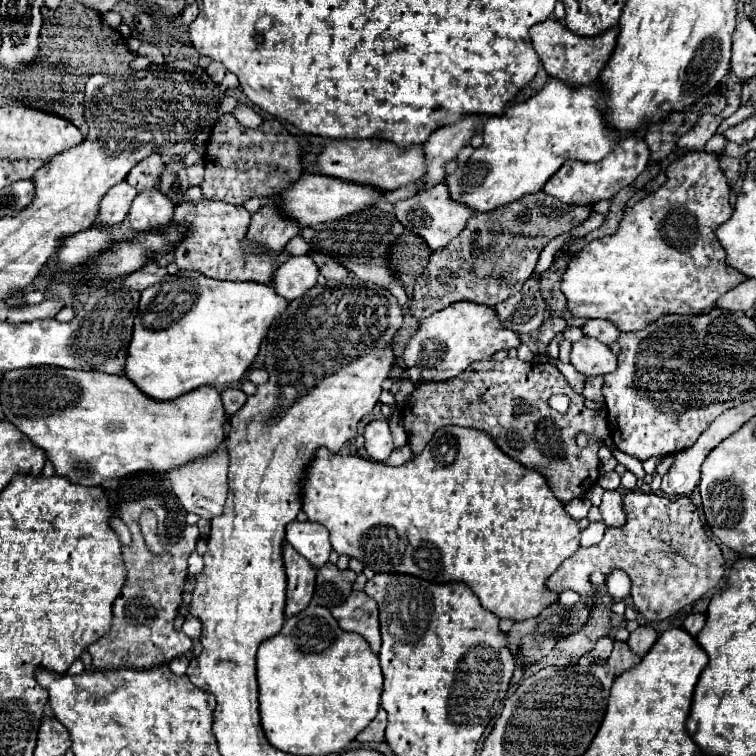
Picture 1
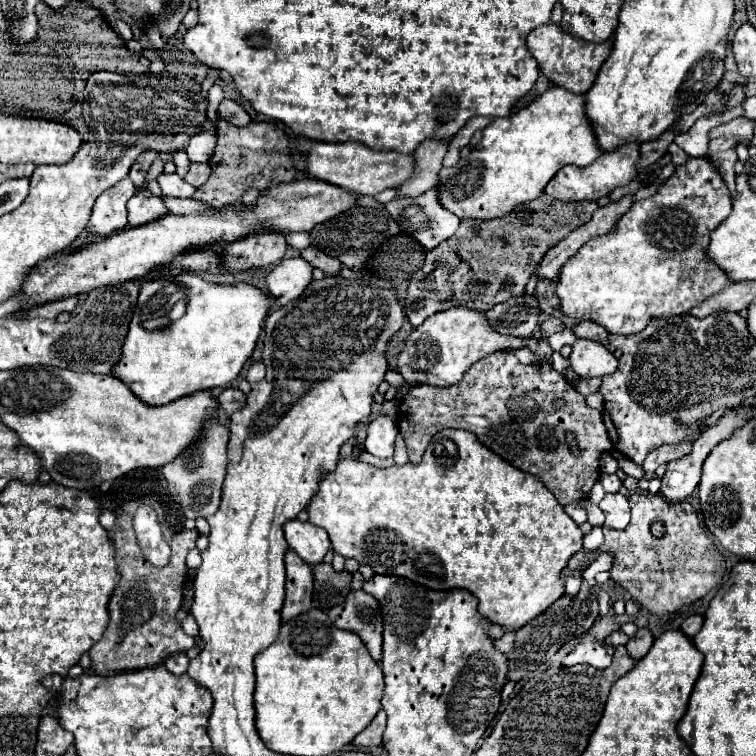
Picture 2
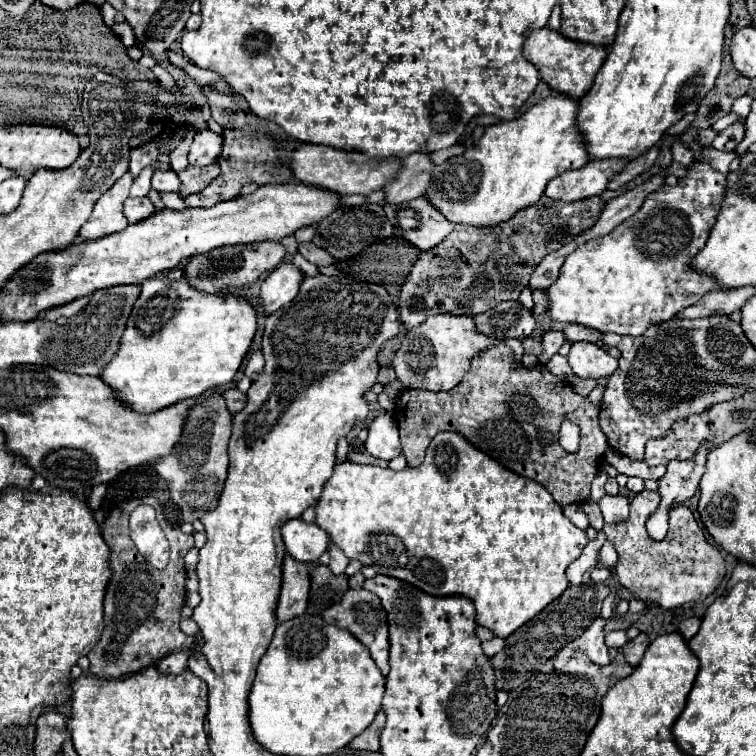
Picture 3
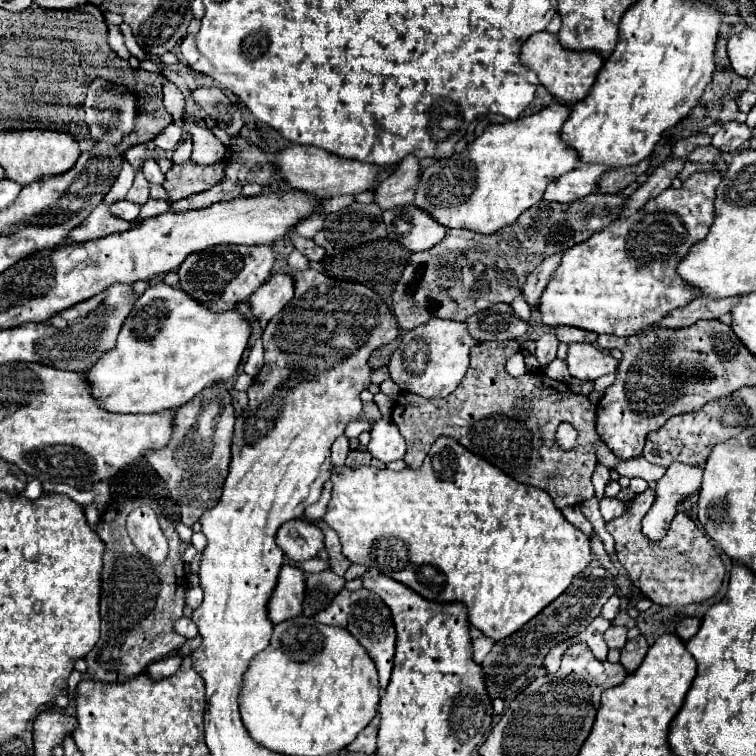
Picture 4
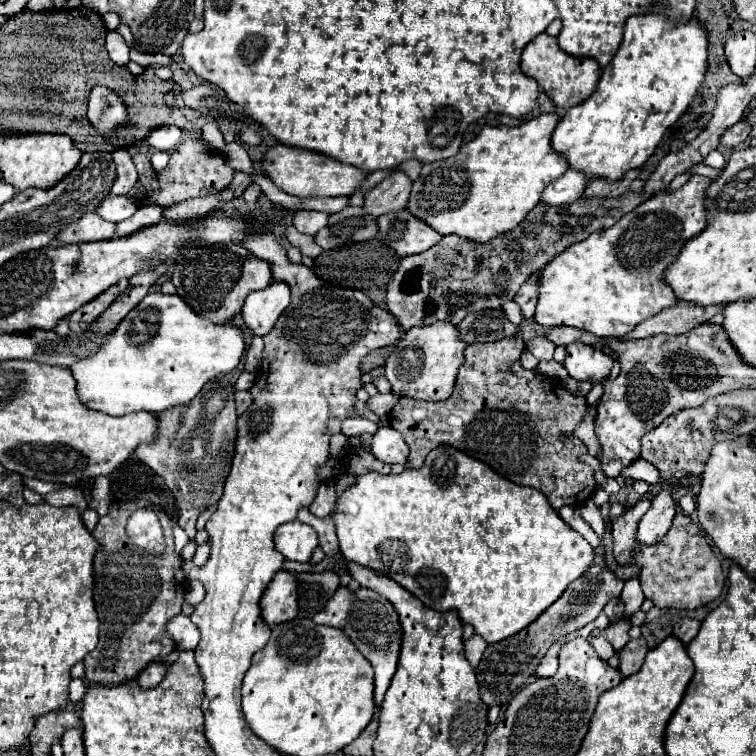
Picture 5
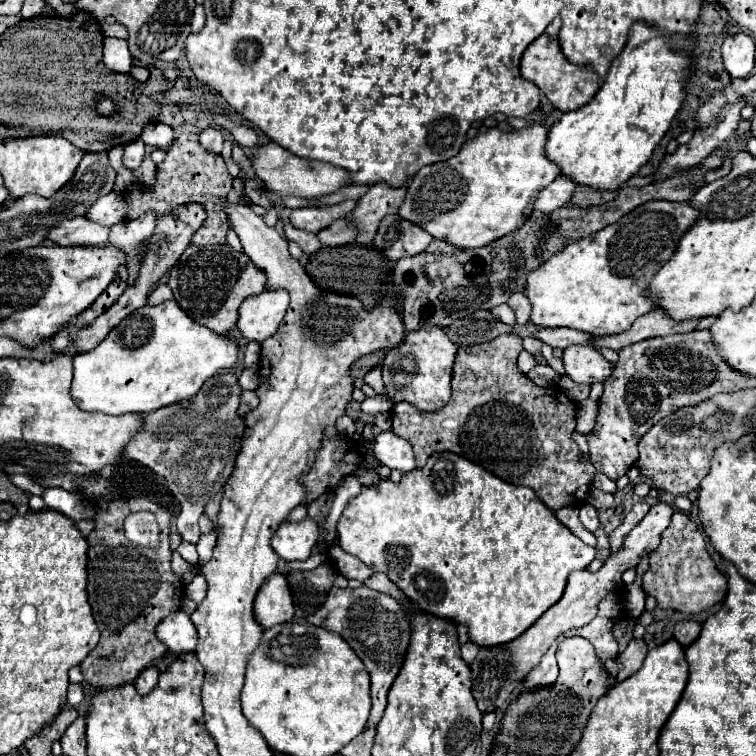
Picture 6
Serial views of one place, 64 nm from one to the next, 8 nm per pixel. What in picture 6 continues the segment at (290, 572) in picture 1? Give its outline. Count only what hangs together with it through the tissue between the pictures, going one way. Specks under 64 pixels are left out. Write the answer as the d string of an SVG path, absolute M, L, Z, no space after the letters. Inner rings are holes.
M272 574L256 596L256 620L264 628L288 622L294 616L294 602L284 574Z

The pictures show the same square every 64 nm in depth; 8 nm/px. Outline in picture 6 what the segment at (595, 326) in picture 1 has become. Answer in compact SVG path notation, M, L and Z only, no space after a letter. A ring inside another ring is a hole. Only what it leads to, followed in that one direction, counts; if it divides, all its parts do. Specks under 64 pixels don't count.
M554 328L554 330L538 330L536 334L544 344L552 346L552 348L568 348L570 344L588 344L594 340L590 334L584 334L580 330L572 330L572 328Z

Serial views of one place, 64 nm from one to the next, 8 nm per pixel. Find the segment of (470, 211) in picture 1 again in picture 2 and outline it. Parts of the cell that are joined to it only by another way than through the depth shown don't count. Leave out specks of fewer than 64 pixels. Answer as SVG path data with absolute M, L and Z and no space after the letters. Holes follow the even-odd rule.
M432 188L416 198L408 198L408 196L402 196L402 198L396 198L392 202L386 204L390 216L400 224L400 230L402 232L408 232L412 238L416 238L426 250L432 250L436 248L440 242L448 240L460 226L460 218L454 216L450 210L446 210L442 204L440 204L440 190L438 188Z

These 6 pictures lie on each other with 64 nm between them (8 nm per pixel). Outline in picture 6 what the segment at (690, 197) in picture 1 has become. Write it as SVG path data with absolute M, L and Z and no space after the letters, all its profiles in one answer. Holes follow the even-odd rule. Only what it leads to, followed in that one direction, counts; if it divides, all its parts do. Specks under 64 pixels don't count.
M692 198L684 202L650 200L648 204L642 204L640 208L628 212L628 216L622 216L616 224L584 240L578 240L576 244L568 244L568 248L552 256L528 276L524 292L532 302L530 320L542 328L568 326L592 336L612 336L626 332L634 324L634 320L638 320L646 312L658 310L658 300L652 298L648 290L652 276L674 256L680 238L698 222L698 218L700 212L692 206Z

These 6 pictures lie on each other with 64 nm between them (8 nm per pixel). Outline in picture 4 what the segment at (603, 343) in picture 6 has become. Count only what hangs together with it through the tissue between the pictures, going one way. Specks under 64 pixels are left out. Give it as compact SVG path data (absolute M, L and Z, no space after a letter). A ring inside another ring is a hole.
M698 296L688 306L670 312L664 320L660 320L654 326L680 328L680 326L694 324L696 320L712 320L712 318L728 314L740 302L740 298L742 296L728 296L728 298L716 298L716 300L712 300L708 296Z

